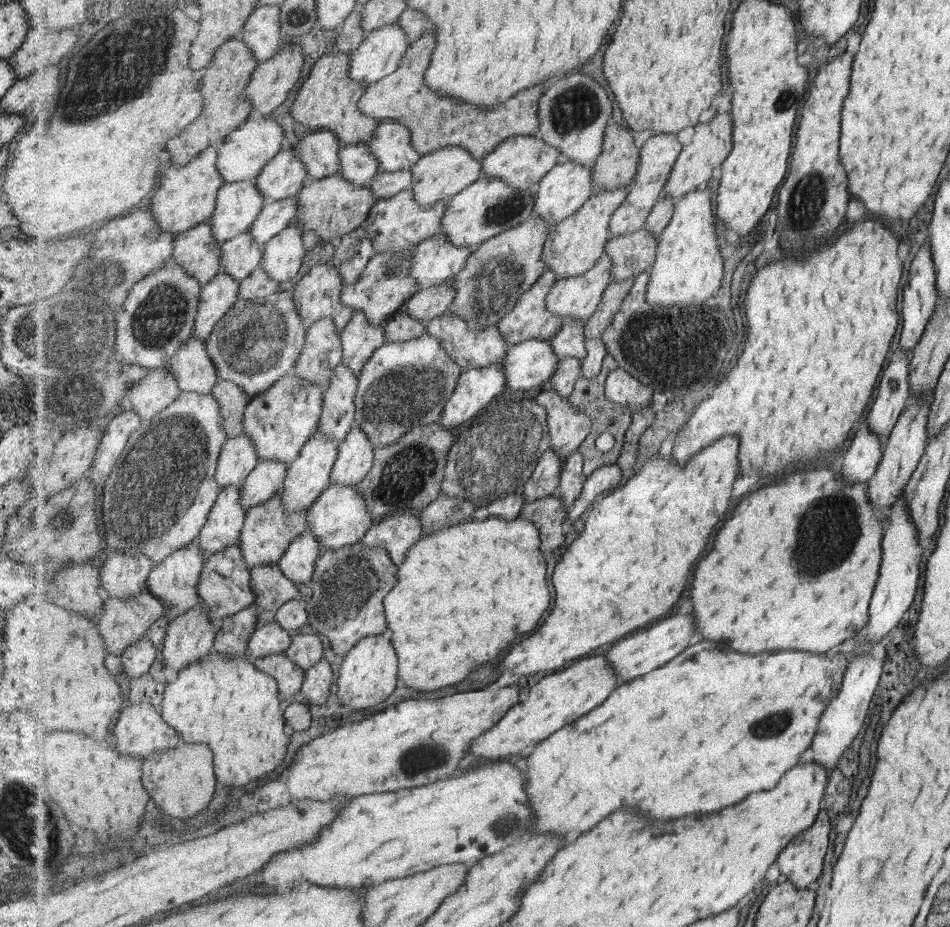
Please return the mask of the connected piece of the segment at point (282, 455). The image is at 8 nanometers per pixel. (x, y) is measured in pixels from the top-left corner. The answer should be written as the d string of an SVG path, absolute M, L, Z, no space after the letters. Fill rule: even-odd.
M295 373L283 374L271 389L251 399L245 411L243 429L255 443L260 460L265 458L289 466L300 456L307 441L318 433L319 421L324 409L325 391L311 382L301 382Z

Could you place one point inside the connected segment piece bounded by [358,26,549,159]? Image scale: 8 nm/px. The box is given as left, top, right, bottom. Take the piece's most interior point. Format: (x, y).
(437, 121)

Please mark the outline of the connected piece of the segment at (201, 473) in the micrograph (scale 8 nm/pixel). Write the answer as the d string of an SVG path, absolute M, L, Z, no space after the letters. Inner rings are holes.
M182 392L158 417L144 424L139 434L133 437L132 444L126 446L123 456L113 469L111 480L105 484L107 488L103 494L105 504L101 526L107 534L107 551L145 553L154 560L154 566L157 566L171 553L183 550L184 546L199 538L221 493L216 475L223 445L229 438L221 425L223 413L220 402L211 393L199 392Z

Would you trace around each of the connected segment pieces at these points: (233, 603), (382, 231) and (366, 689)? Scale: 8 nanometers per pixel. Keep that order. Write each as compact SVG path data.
M239 544L228 546L207 559L199 581L198 591L202 598L201 606L210 612L210 617L218 625L224 617L230 617L256 602L252 589L252 571Z
M413 188L405 189L394 197L379 199L365 222L367 230L372 234L376 252L411 250L425 239L437 235L442 230L442 220L446 216L448 203L449 200L437 201L426 208L415 198Z
M390 634L367 636L345 654L339 669L337 694L343 706L351 706L355 710L371 708L397 692L399 679L399 655Z

